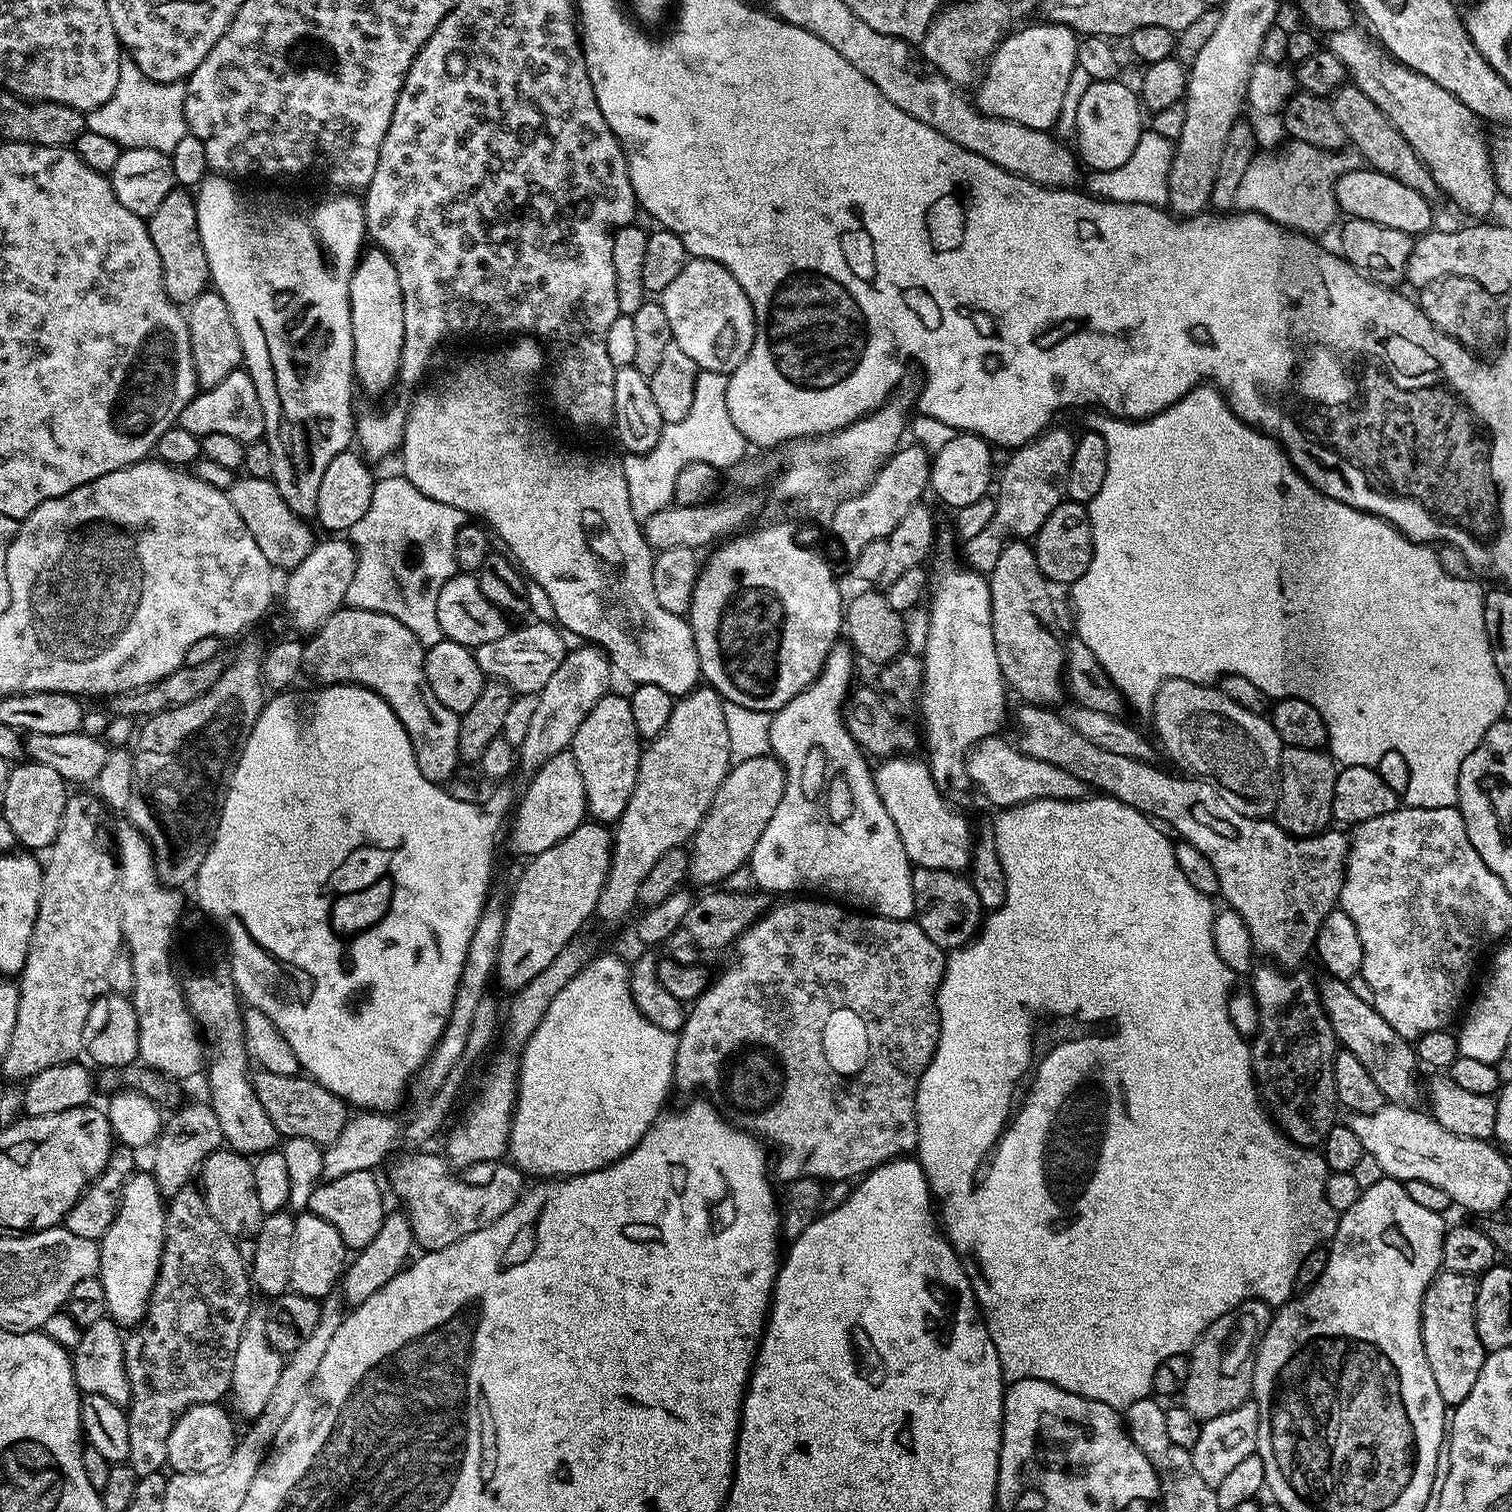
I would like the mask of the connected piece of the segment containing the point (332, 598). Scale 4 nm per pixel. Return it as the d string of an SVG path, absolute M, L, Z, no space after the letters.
M348 538L321 539L298 562L298 566L287 573L288 581L284 584L284 608L288 611L288 620L300 634L316 632L339 608L345 607L346 590L350 590L350 582L354 582L356 569L356 549Z

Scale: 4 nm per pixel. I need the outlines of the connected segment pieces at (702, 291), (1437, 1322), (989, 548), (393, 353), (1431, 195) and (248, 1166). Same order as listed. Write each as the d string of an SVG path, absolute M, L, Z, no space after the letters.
M703 258L689 259L674 282L659 293L658 303L670 321L672 342L694 358L697 369L731 374L750 354L756 333L754 310L750 298L746 298L746 290L738 286L726 266Z
M1441 1270L1430 1282L1422 1298L1420 1329L1426 1358L1430 1362L1438 1394L1450 1408L1466 1400L1487 1356L1476 1336L1476 1286L1477 1281L1473 1277Z
M1049 426L1029 444L1015 449L1012 456L998 472L998 487L994 492L996 509L994 518L986 530L981 530L974 538L963 541L963 563L973 572L987 574L994 570L998 554L1013 538L1032 538L1036 531L1054 514L1059 504L1066 500L1066 478L1070 474L1070 458L1074 458L1076 436L1068 428Z
M369 247L354 265L350 280L350 322L352 323L352 371L355 379L366 391L376 394L384 391L397 379L402 358L402 338L406 322L402 322L402 286L394 262L381 248Z
M1351 82L1341 84L1331 93L1330 103L1334 118L1338 118L1338 122L1342 125L1347 143L1357 148L1355 151L1359 159L1367 167L1375 168L1390 178L1398 178L1398 182L1406 182L1406 186L1418 190L1418 194L1422 194L1428 200L1437 199L1436 183L1430 170L1422 162L1422 158L1414 154L1410 142L1402 138L1400 131L1386 118L1386 114L1382 114L1382 110L1378 110L1378 106L1374 106L1374 102L1370 102L1370 98L1366 98L1366 94L1362 94L1362 90L1358 90L1356 84Z
M229 1148L210 1153L200 1165L198 1187L204 1193L206 1210L210 1210L214 1222L218 1222L233 1238L241 1238L244 1234L254 1236L265 1217L256 1192L253 1170L253 1163L243 1153Z

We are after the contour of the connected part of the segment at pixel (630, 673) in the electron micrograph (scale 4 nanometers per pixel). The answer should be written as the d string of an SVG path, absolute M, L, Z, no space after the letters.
M535 339L517 340L520 340L517 344L508 344L497 352L484 352L473 360L464 360L461 364L454 365L449 372L442 373L437 380L429 379L419 389L421 392L413 398L412 404L407 405L408 421L404 427L404 443L401 444L398 453L399 459L404 459L402 475L411 484L418 486L418 490L422 490L426 498L434 498L434 502L446 502L446 506L454 506L469 517L479 518L495 535L497 532L504 539L505 546L509 548L507 551L514 557L515 563L526 573L527 579L535 587L537 584L544 591L544 596L548 599L553 614L556 615L555 623L565 633L573 632L574 635L584 639L581 641L604 649L609 660L612 661L613 669L619 675L621 672L626 679L632 680L631 682L662 686L662 690L669 692L673 698L682 697L697 688L702 680L692 625L685 617L670 614L670 610L662 610L662 606L658 606L658 598L654 598L654 578L652 577L654 549L644 536L642 524L631 514L623 463L619 459L611 460L608 456L591 456L588 452L571 452L568 448L560 448L559 442L552 437L551 430L542 421L532 417L532 375L543 364L545 367L546 352Z

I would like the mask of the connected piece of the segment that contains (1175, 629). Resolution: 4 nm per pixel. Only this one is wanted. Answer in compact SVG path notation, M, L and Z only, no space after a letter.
M1194 387L1181 400L1174 402L1169 408L1157 414L1157 416L1149 416L1146 420L1122 420L1109 418L1104 414L1096 415L1100 416L1093 418L1090 428L1091 431L1102 434L1102 438L1106 442L1108 469L1106 470L1106 478L1102 482L1102 490L1098 490L1098 494L1086 506L1090 530L1092 531L1090 566L1086 570L1086 574L1082 574L1082 578L1078 578L1078 582L1074 582L1070 586L1070 592L1072 592L1072 608L1076 611L1075 635L1082 642L1086 642L1086 646L1090 646L1090 650L1094 650L1094 658L1098 658L1098 662L1104 667L1106 674L1112 680L1113 686L1120 691L1121 697L1131 707L1133 704L1136 708L1148 710L1151 709L1158 690L1167 680L1189 680L1195 684L1208 686L1213 682L1219 681L1222 676L1242 674L1242 678L1250 678L1250 682L1254 682L1254 686L1258 686L1258 690L1262 690L1270 698L1281 700L1287 696L1293 696L1294 698L1302 698L1306 702L1310 702L1310 706L1314 706L1314 710L1318 710L1318 714L1322 714L1322 722L1326 722L1326 730L1328 731L1326 748L1337 765L1346 768L1350 766L1375 768L1378 761L1382 758L1382 754L1386 754L1386 750L1398 750L1398 754L1402 754L1406 758L1406 762L1410 762L1410 786L1402 793L1403 803L1407 807L1457 807L1456 773L1462 766L1465 758L1478 746L1478 742L1482 742L1486 730L1490 730L1490 726L1494 726L1494 722L1498 722L1507 713L1504 711L1507 710L1508 700L1510 700L1510 694L1502 682L1502 677L1498 675L1498 666L1494 666L1494 654L1490 650L1490 638L1486 634L1486 618L1484 617L1485 589L1483 587L1479 588L1474 582L1475 579L1463 580L1462 578L1454 578L1450 574L1446 574L1445 570L1442 570L1439 554L1435 547L1426 544L1413 544L1394 525L1383 520L1382 517L1363 512L1354 506L1346 506L1346 502L1338 502L1326 494L1317 492L1315 486L1288 461L1288 456L1284 453L1284 449L1280 447L1279 443L1273 437L1264 435L1259 428L1251 428L1248 424L1243 424L1232 413L1232 408L1229 407L1215 387Z

